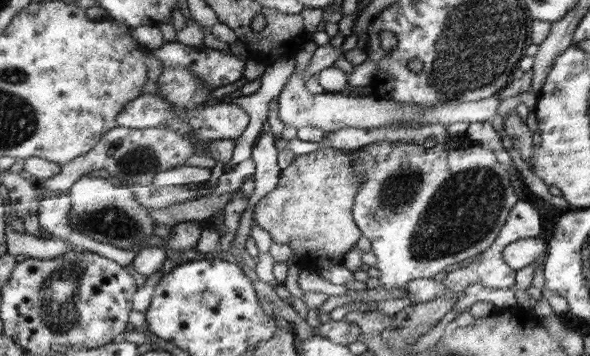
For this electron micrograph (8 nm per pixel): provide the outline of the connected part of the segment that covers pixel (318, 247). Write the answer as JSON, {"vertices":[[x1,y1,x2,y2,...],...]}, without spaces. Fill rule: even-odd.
{"vertices":[[325,147,311,154,297,156,288,168,281,170,277,187,257,202,253,209,252,221,268,231,275,243,289,245,301,262,302,259,311,257,311,261,315,261,315,267,311,270,314,274,320,269,329,269,333,265,339,265,343,261,343,255,351,251,361,239,362,231,359,231,354,220,354,203,359,188,362,187,361,182,362,179,352,168,352,157,347,152],[321,257,323,261,331,259,331,263,317,263]]}

